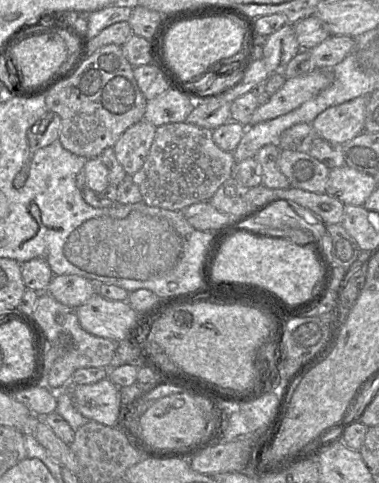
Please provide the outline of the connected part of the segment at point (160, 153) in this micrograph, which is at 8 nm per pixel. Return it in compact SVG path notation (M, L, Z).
M186 122L169 123L157 127L147 159L141 169L132 175L139 187L142 201L148 206L177 211L192 204L209 201L219 187L233 176L234 154L219 148L212 137L213 130Z

